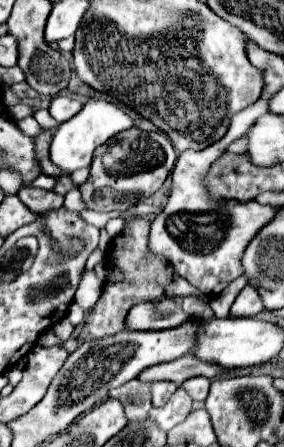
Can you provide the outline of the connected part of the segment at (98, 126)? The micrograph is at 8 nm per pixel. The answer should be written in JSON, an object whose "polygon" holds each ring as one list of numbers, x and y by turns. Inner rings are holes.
{"polygon":[[89,100,79,114,75,114,71,120,61,122,59,128,53,134,51,148,49,148,49,158,55,166,65,170,67,174,87,168,93,160,93,150,101,144,105,144,109,138,117,136,119,132,127,130,133,126,133,120,115,104,105,102,105,100]]}

